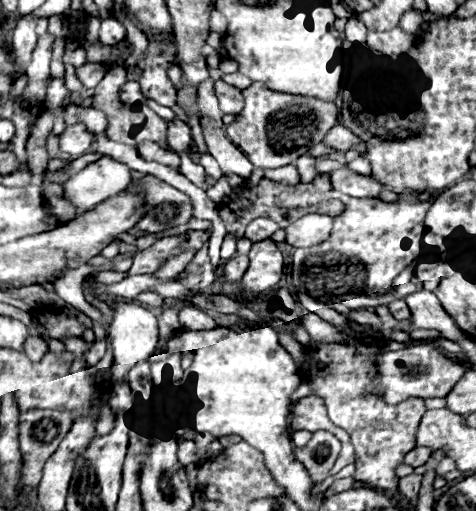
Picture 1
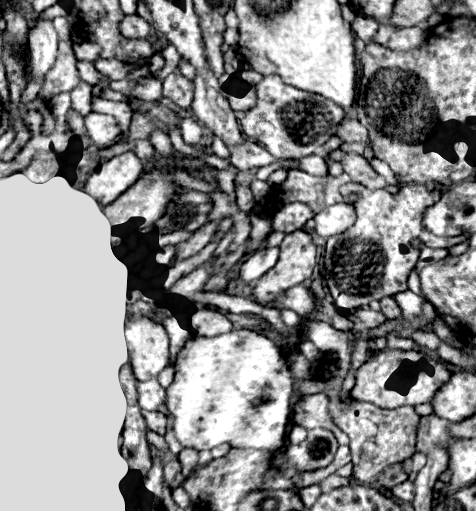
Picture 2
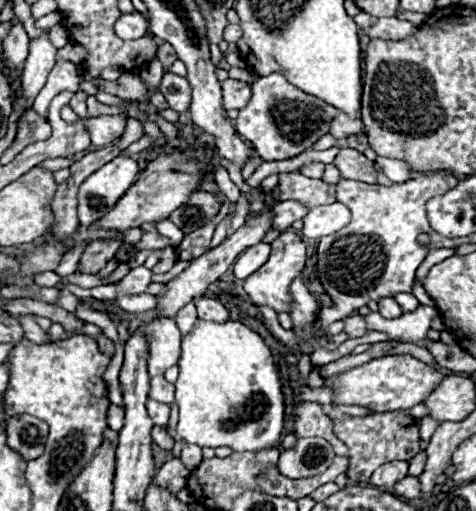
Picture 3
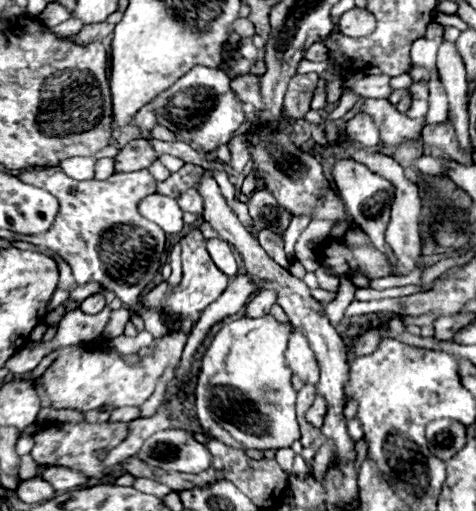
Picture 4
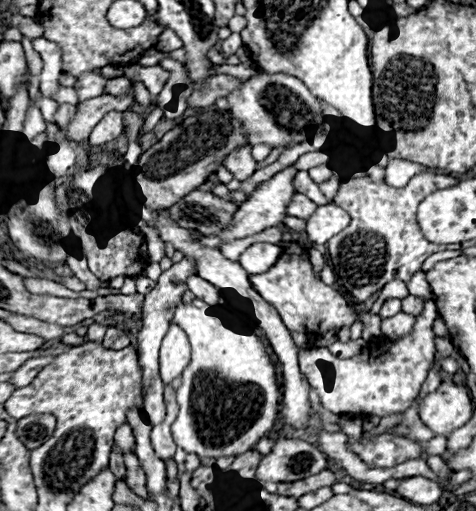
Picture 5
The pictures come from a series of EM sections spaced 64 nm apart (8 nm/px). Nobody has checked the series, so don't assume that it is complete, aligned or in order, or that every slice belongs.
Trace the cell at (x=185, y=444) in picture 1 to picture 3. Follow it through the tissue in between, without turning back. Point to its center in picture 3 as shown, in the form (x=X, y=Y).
(x=173, y=475)

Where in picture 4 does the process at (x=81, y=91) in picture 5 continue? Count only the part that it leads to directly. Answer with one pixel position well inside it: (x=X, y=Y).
(x=376, y=86)

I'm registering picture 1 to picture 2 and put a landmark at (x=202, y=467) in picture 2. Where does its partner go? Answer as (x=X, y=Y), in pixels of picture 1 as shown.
(x=215, y=456)

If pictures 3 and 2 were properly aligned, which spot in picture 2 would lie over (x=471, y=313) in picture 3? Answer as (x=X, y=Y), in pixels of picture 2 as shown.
(x=471, y=310)

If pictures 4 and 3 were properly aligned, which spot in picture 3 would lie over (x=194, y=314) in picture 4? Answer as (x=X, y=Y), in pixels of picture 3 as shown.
(x=280, y=319)

